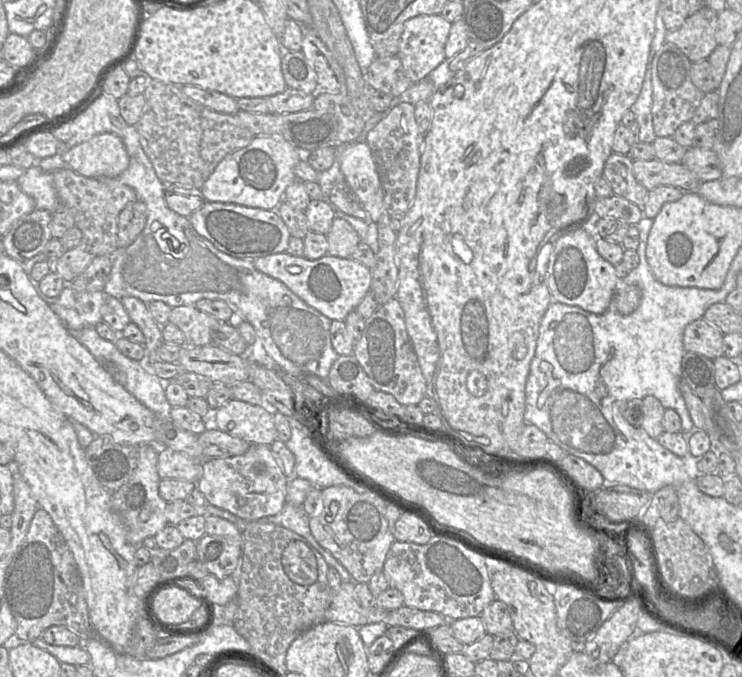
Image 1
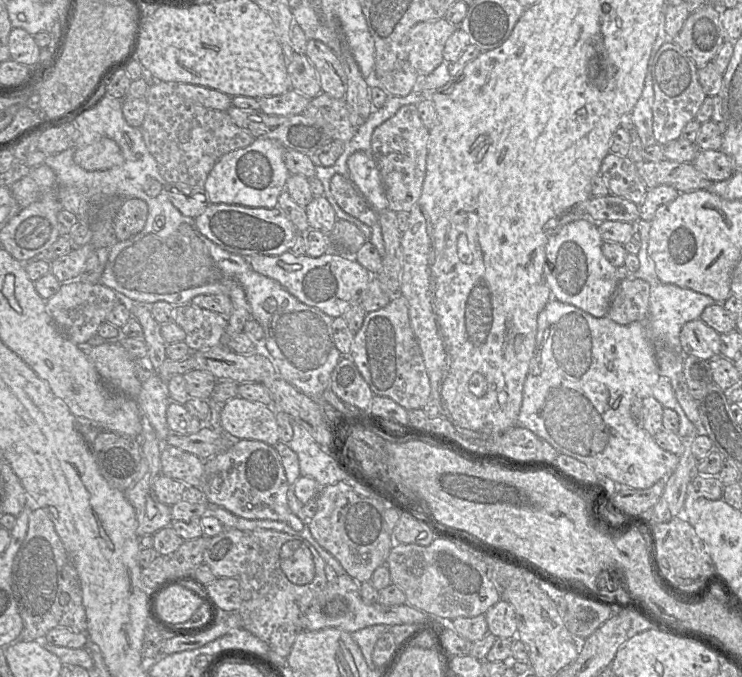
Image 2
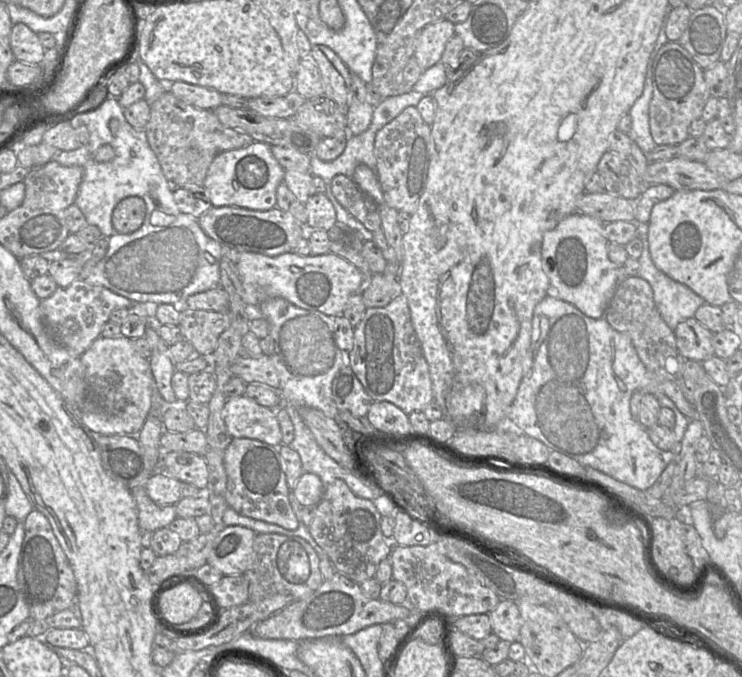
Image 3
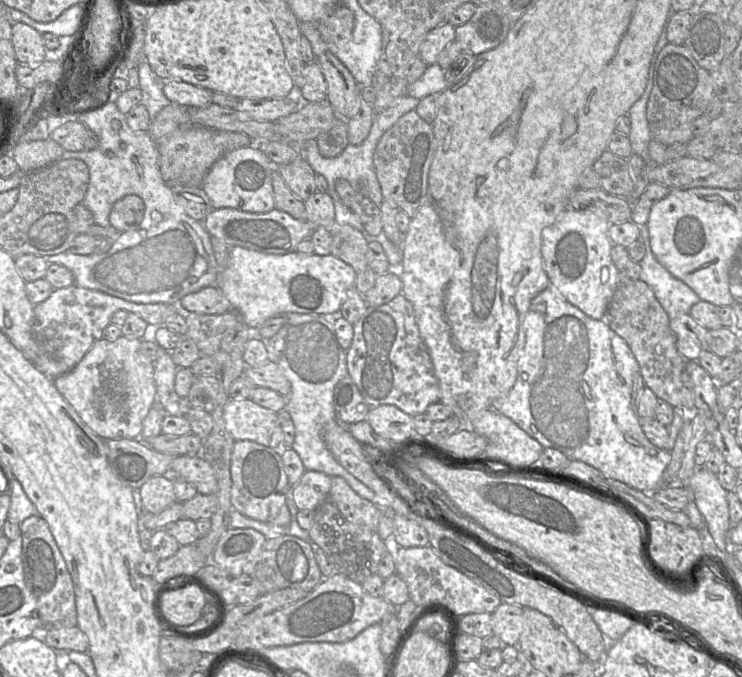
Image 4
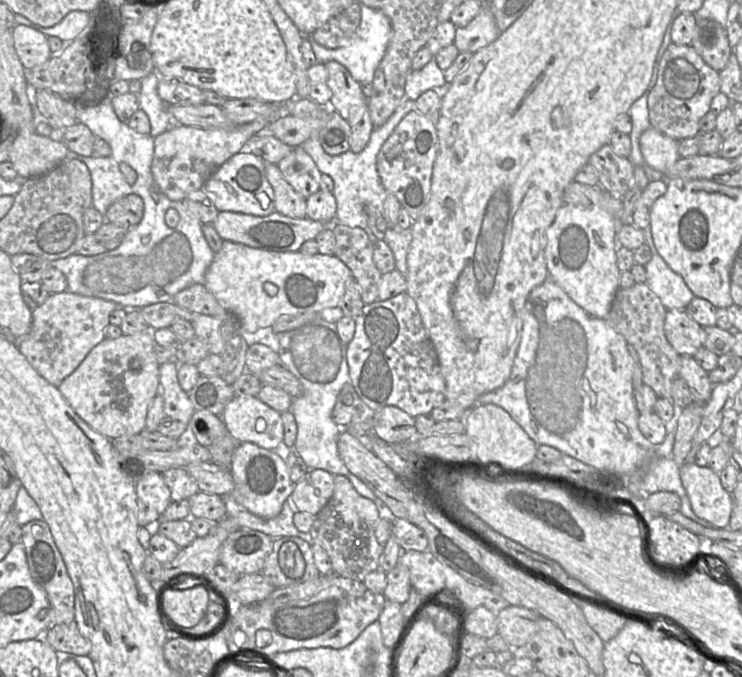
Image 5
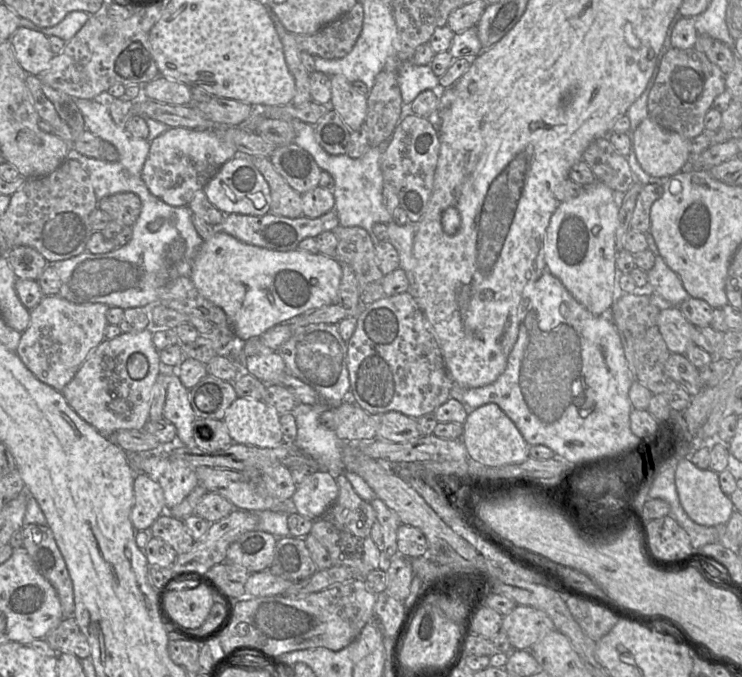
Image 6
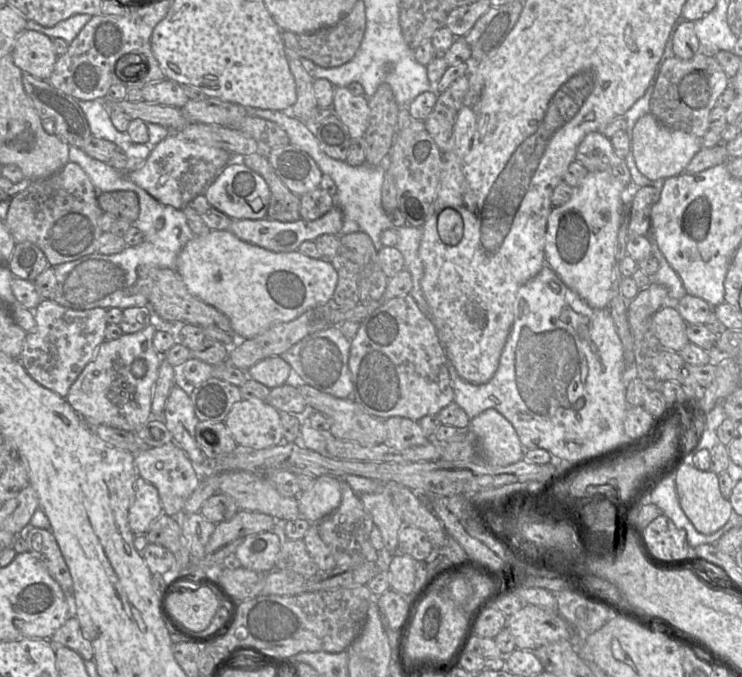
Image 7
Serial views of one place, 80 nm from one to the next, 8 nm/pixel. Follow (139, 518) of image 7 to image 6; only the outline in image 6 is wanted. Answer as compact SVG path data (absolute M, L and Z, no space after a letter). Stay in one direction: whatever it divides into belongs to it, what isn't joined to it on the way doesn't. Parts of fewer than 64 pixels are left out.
M139 473L134 479L134 503L130 520L136 530L145 530L167 510L161 486L147 474Z

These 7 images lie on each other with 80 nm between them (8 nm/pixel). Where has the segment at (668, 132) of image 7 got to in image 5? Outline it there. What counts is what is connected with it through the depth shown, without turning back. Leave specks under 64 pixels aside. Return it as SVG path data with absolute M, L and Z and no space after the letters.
M653 127L641 134L639 143L646 164L658 172L667 173L680 159L679 141L662 134Z

